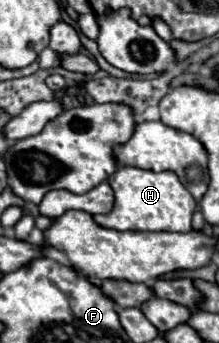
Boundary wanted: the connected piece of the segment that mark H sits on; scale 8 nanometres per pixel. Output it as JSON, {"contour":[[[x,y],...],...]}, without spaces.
{"contour":[[[121,165],[107,183],[115,191],[115,207],[107,215],[95,215],[93,219],[101,227],[117,231],[191,231],[191,217],[197,209],[193,195],[181,185],[179,177],[171,171],[145,171],[129,165]]]}

